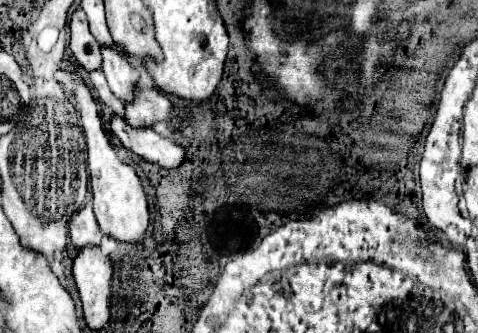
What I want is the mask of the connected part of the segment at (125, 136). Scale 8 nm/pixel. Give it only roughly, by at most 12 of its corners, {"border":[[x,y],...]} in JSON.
{"border":[[112,119],[112,133],[126,149],[162,169],[186,157],[182,145],[154,129]]}

